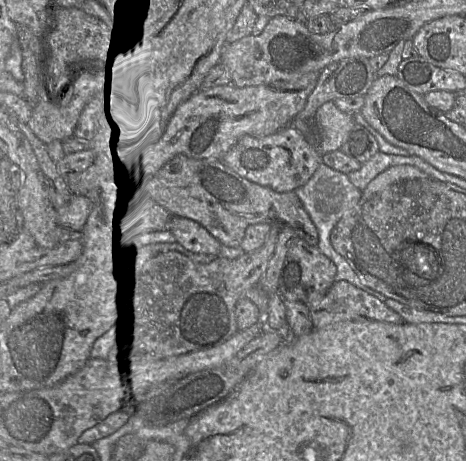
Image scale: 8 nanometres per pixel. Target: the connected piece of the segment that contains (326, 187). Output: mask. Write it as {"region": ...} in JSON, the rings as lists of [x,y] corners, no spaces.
{"region":[[[321,162],[307,183],[296,188],[294,192],[301,200],[305,210],[317,228],[319,235],[318,249],[327,256],[337,268],[335,281],[345,280],[364,291],[366,290],[363,289],[363,286],[372,291],[376,291],[362,283],[348,261],[333,248],[330,241],[331,231],[337,222],[345,214],[349,214],[350,211],[361,202],[362,191],[350,182],[347,174],[334,170]]]}

